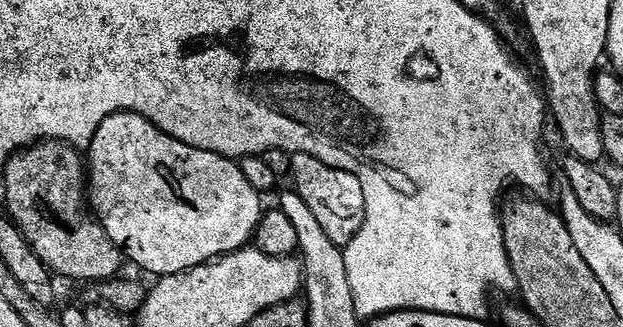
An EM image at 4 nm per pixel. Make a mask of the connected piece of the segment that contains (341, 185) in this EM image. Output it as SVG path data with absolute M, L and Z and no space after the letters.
M298 153L292 156L292 172L290 174L291 186L310 205L314 217L322 225L326 237L334 241L334 245L340 248L348 246L348 242L362 229L366 217L366 197L362 197L362 181L354 177L354 173L334 169L318 157L310 157L306 153Z

